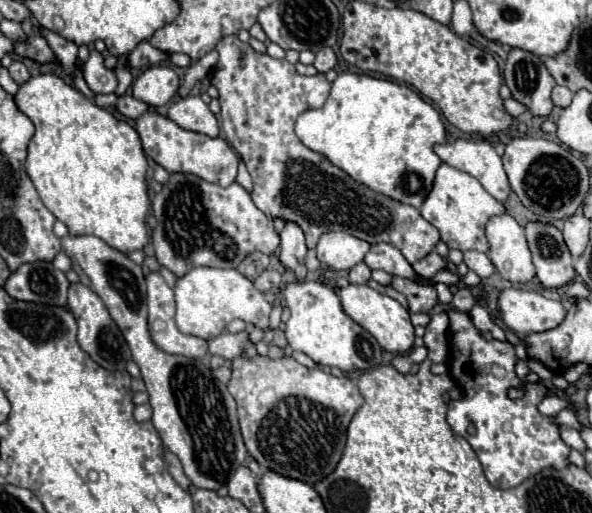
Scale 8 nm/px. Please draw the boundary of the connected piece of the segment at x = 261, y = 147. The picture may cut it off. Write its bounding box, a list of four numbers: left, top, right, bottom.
[210,35,440,263]

